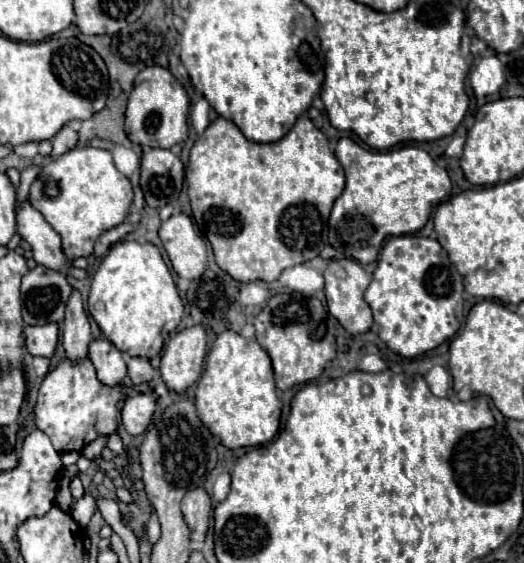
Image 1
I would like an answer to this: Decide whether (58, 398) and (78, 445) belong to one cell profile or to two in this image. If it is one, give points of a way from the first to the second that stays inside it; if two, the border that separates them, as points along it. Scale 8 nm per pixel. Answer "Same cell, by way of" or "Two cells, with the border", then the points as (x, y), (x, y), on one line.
Same cell, by way of (49, 408), (73, 419)

